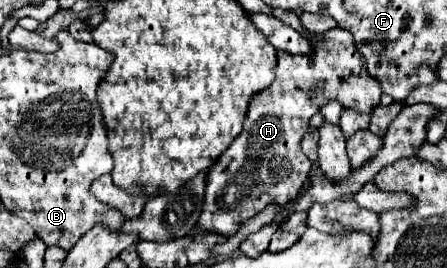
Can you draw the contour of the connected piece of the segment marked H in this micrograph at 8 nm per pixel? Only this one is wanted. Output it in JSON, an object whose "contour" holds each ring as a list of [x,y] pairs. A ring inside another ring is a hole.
{"contour":[[[335,29],[323,37],[315,37],[311,43],[315,47],[311,57],[285,51],[277,53],[275,81],[251,99],[241,135],[211,167],[207,199],[197,223],[199,227],[231,237],[243,219],[257,215],[271,203],[285,203],[291,199],[309,177],[313,165],[303,155],[299,143],[309,127],[311,115],[317,113],[321,105],[331,99],[339,99],[343,107],[353,107],[357,111],[367,111],[379,105],[381,85],[377,79],[365,77],[369,75],[367,63],[355,49],[347,31]],[[223,219],[227,221],[227,229],[223,227]]]}

